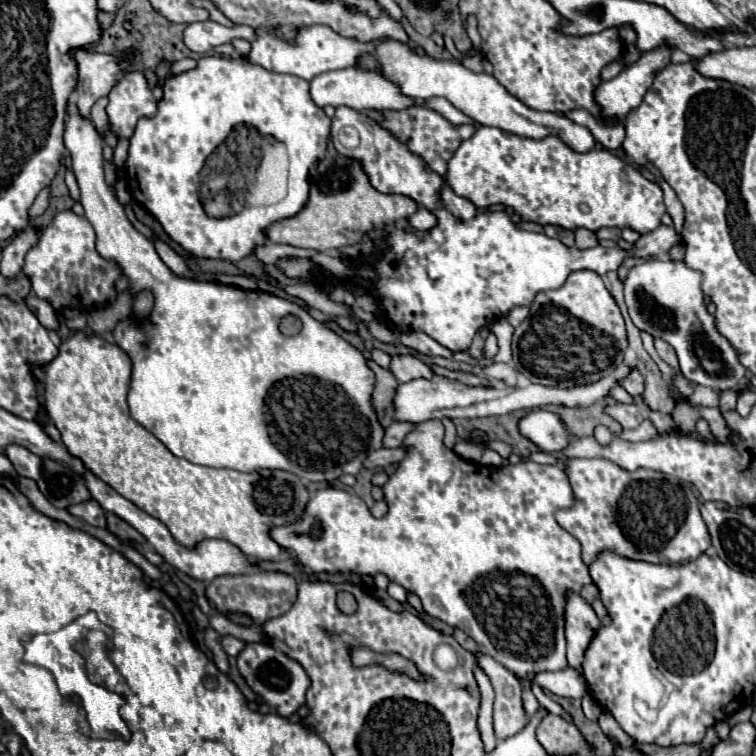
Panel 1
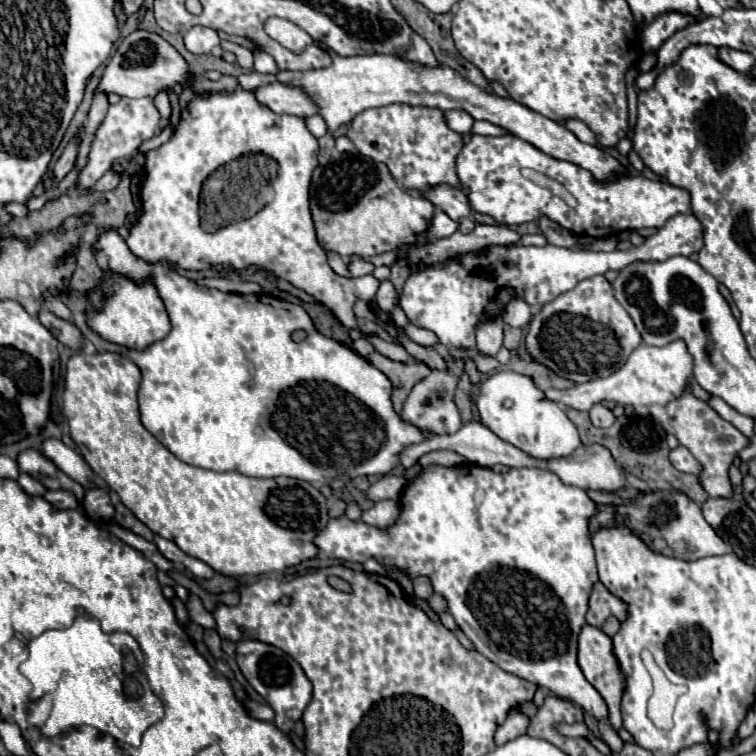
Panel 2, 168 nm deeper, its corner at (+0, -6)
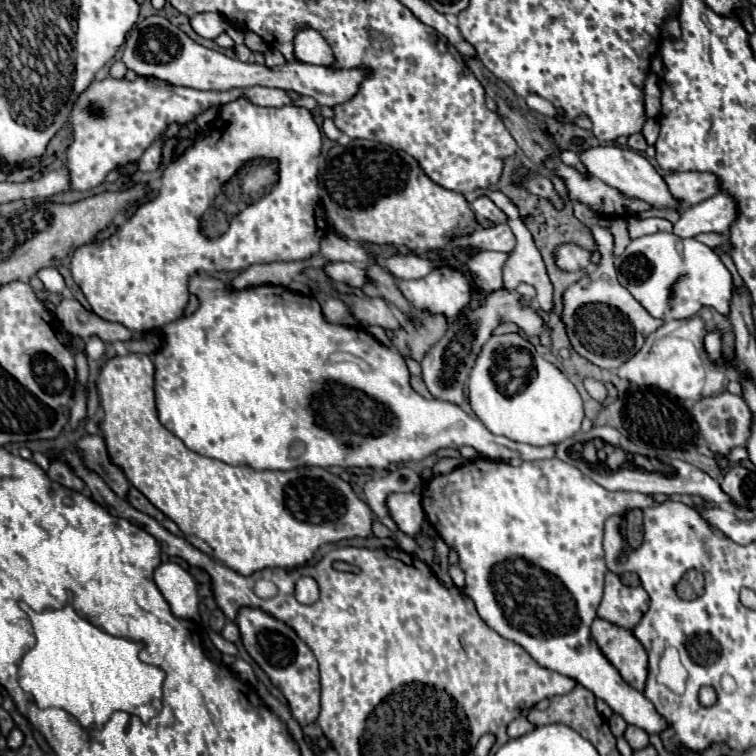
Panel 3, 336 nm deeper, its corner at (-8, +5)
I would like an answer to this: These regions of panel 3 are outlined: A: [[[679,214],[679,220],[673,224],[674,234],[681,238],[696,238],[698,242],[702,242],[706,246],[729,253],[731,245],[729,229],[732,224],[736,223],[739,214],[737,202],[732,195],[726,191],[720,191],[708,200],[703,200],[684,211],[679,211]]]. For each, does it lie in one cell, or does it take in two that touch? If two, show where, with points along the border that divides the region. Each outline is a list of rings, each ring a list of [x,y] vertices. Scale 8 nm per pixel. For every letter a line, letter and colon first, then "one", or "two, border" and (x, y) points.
A: two, border (728, 233), (709, 231), (698, 233), (694, 237)

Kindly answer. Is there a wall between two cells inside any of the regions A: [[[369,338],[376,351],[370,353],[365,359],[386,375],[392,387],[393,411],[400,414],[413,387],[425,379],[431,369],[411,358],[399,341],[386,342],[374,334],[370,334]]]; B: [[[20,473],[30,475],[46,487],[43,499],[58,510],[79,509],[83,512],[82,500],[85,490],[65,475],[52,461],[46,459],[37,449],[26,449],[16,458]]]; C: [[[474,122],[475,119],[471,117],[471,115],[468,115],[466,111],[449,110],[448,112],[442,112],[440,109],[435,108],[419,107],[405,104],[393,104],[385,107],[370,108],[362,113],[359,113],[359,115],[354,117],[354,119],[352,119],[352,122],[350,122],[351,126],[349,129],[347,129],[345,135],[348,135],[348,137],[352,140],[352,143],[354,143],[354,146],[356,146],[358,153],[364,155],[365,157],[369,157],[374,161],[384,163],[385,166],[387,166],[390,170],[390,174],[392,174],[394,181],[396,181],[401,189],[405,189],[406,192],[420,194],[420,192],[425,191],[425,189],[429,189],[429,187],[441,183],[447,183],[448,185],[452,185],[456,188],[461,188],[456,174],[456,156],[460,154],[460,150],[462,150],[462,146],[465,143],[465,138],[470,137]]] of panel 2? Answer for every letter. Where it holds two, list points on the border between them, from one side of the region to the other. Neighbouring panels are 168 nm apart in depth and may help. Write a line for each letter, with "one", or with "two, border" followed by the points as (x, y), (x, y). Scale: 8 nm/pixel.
A: two, border (376, 351), (384, 357), (399, 362), (406, 363), (411, 358)
B: two, border (46, 490), (57, 488), (69, 490), (78, 500), (79, 508)
C: two, border (444, 112), (444, 122), (454, 131), (465, 137)

